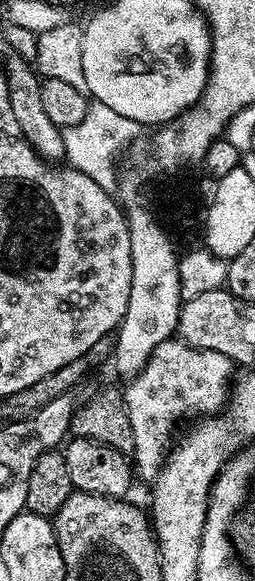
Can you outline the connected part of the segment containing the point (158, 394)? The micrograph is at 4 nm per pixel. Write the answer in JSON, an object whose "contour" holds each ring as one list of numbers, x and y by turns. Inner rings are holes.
{"contour":[[176,337,154,349,146,365,123,388,126,413,130,413,130,430,134,433,130,459,139,478,141,475,145,481,155,479,173,446,179,419,196,414,212,417,225,406,230,394,229,384,234,379,232,370,234,364,230,357,213,351,199,351]]}

